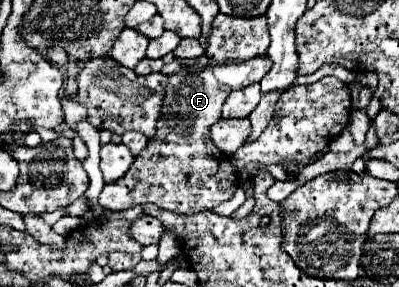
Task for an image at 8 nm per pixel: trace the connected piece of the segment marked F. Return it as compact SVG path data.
M263 55L241 63L209 65L199 73L191 67L183 67L169 75L155 137L147 141L147 147L135 157L125 177L103 187L99 205L109 211L125 211L137 205L155 203L161 209L193 215L231 199L239 187L239 171L235 165L225 165L229 163L229 157L213 147L209 129L219 121L227 95L233 89L259 83L269 67L271 63Z

